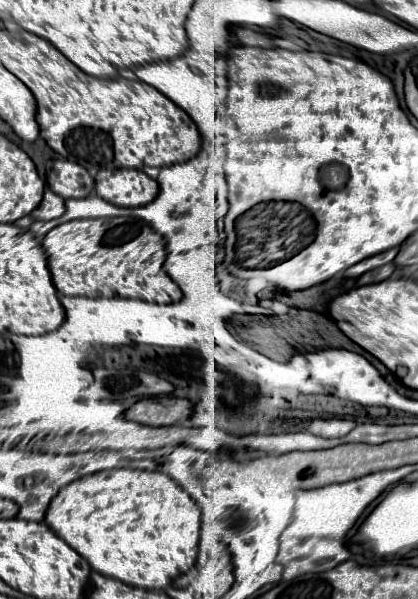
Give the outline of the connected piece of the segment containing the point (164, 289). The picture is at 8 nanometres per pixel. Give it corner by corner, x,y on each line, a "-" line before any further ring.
132,218
70,220
52,228
42,240
50,274
62,296
122,296
156,304
172,304
182,298
182,290
162,270
166,260
166,240
146,222

